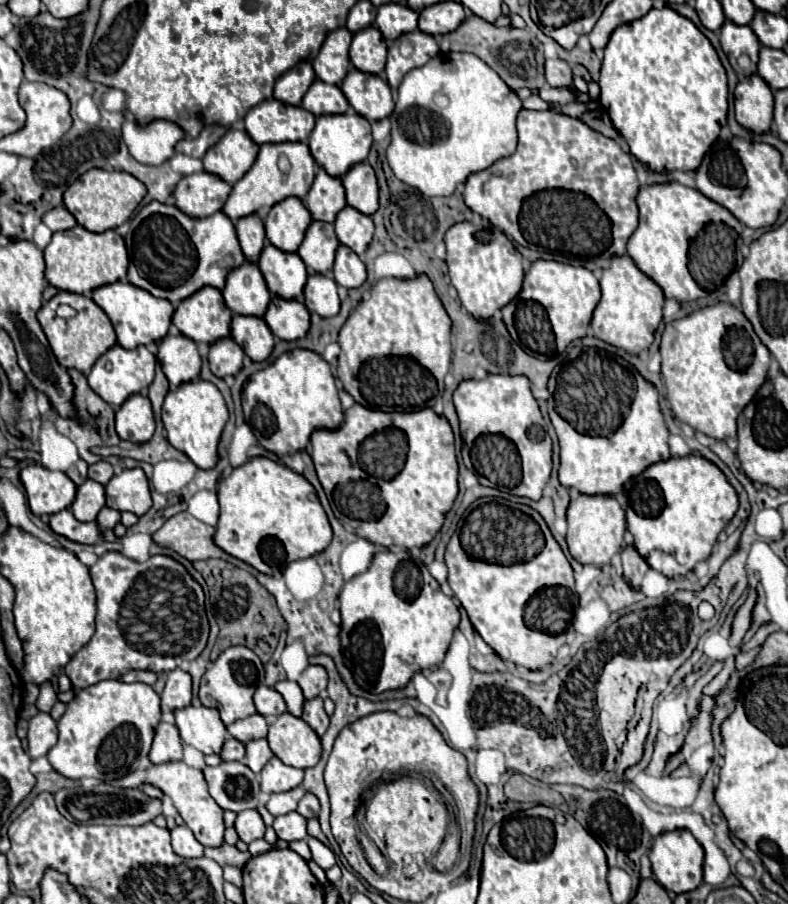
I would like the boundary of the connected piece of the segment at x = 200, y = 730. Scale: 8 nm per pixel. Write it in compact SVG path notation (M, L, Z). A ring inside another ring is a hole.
M185 707L175 711L177 719L177 729L181 733L181 739L203 751L205 755L219 753L223 743L225 743L225 725L219 719L219 711L209 709L209 707Z

